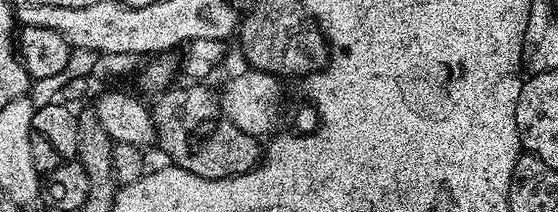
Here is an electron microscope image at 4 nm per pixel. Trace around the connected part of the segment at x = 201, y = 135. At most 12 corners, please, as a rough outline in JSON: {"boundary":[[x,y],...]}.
{"boundary":[[206,84],[153,103],[156,142],[205,178],[247,174],[264,146]]}

